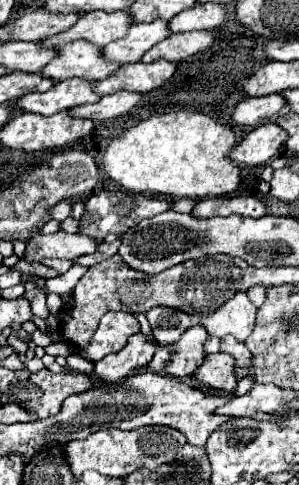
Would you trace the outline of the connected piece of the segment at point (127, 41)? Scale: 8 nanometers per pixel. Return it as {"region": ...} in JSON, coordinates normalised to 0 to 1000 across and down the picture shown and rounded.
{"region":[[[515,41],[502,49],[441,49],[428,70],[388,87],[368,87],[341,99],[355,124],[388,132],[468,128],[488,103],[502,103],[522,87],[562,78],[575,66],[562,62],[555,41]]]}

